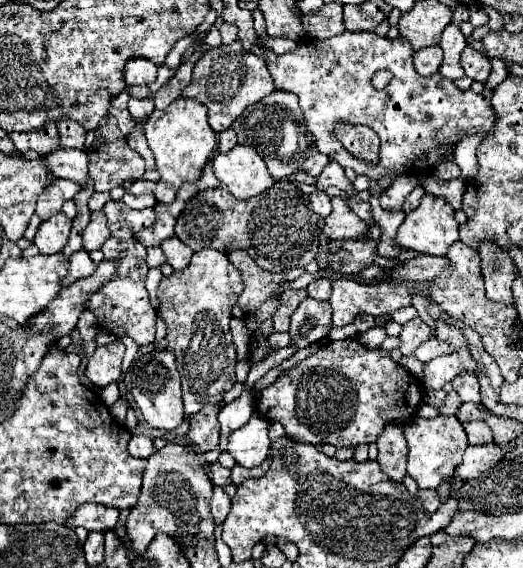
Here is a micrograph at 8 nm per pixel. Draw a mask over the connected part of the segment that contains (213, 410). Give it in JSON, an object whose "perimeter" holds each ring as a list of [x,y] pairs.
{"perimeter":[[[210,404],[202,408],[198,414],[190,416],[190,428],[186,432],[186,444],[194,452],[206,452],[214,450],[218,446],[218,432],[220,432],[220,422],[218,422],[218,404]]]}

